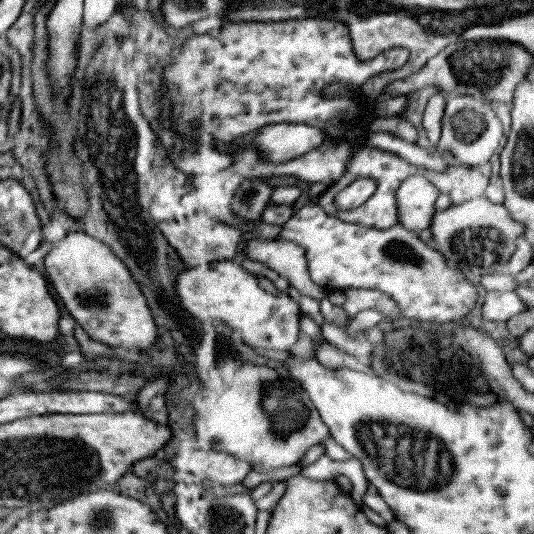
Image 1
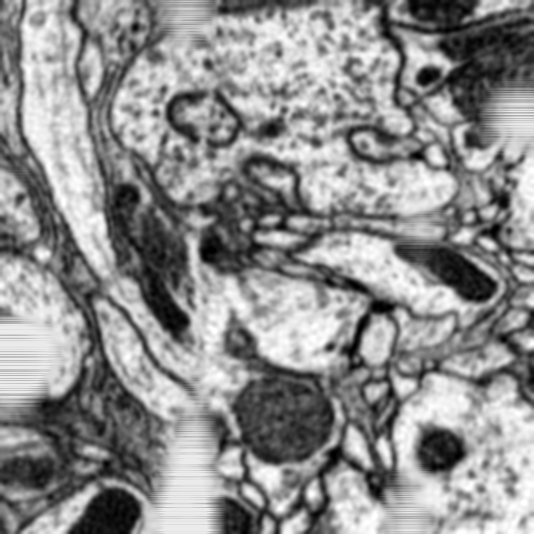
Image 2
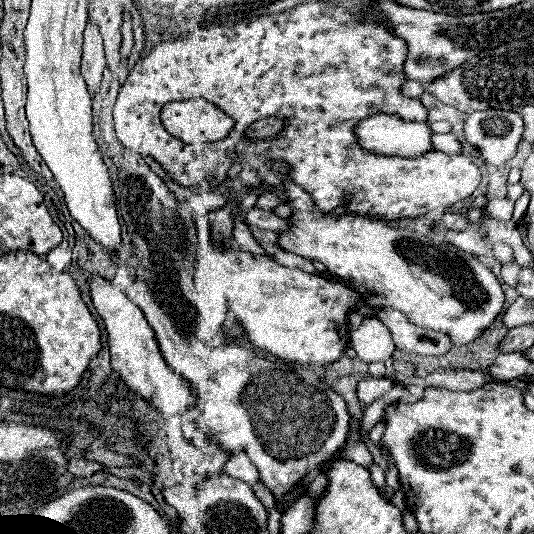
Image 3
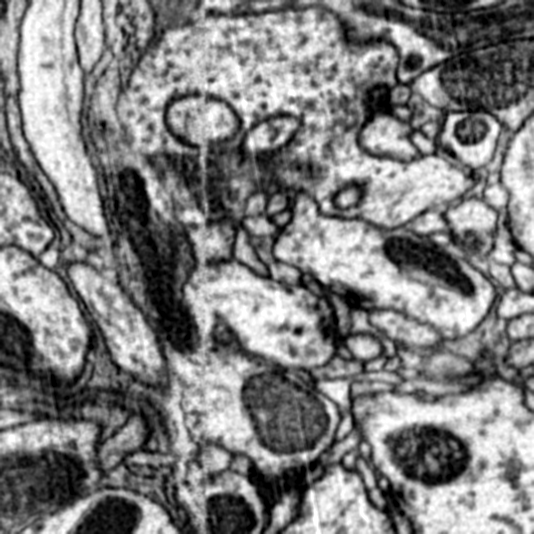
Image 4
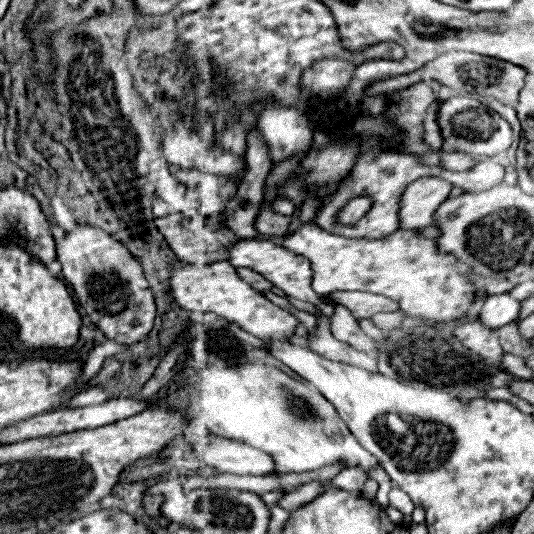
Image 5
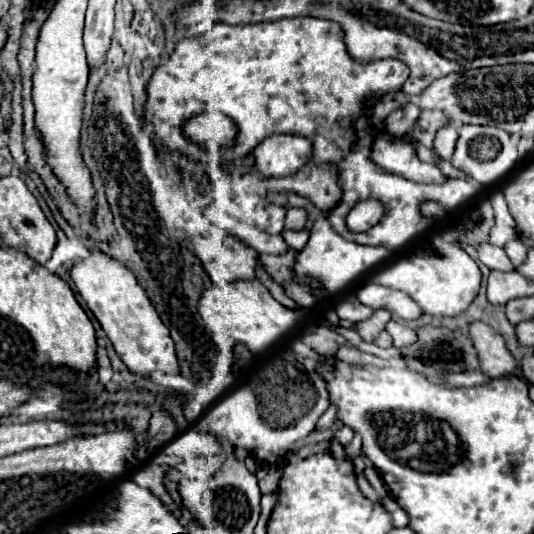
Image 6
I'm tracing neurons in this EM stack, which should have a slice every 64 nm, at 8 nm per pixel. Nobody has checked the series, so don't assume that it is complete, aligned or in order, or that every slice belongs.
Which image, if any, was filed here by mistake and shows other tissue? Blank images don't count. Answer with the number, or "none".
none

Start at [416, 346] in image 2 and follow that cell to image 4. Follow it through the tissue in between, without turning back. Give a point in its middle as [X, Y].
[399, 328]

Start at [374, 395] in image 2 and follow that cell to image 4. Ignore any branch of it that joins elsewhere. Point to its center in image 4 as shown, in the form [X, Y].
[360, 390]

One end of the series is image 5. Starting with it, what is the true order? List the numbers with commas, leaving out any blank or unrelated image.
5, 1, 6, 4, 3, 2

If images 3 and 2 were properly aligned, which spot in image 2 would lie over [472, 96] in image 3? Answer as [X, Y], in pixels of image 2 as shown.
[456, 105]

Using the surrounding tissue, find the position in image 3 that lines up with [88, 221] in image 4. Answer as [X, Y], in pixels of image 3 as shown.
[95, 217]

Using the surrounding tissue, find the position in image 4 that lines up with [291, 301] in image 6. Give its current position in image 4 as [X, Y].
[269, 278]

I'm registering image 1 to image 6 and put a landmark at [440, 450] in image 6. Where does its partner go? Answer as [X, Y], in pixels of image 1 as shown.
[436, 470]

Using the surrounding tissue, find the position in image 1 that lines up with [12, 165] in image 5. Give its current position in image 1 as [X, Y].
[14, 161]

